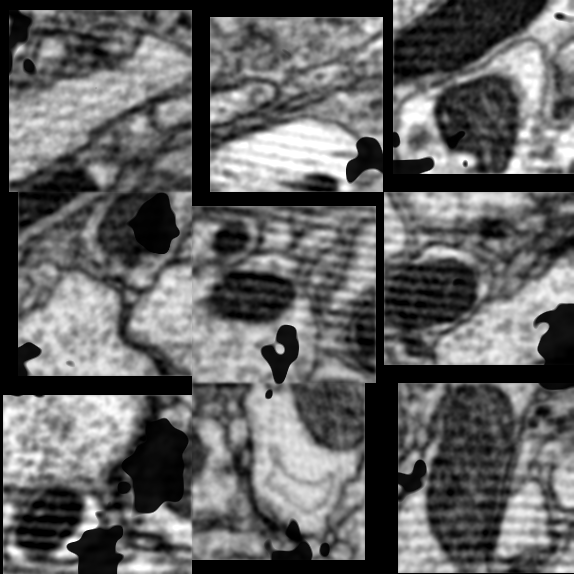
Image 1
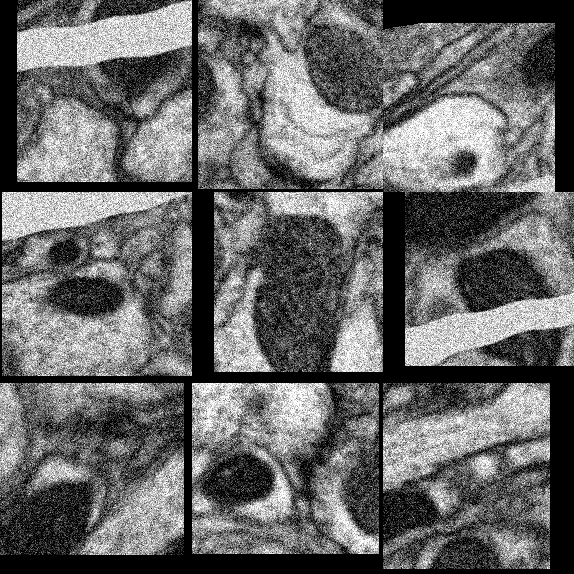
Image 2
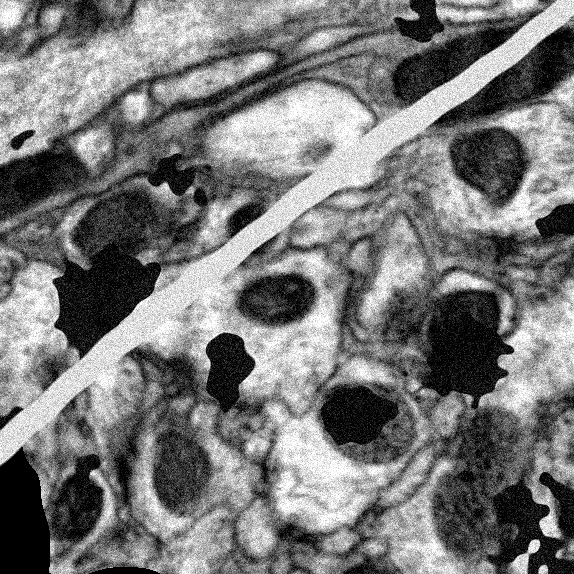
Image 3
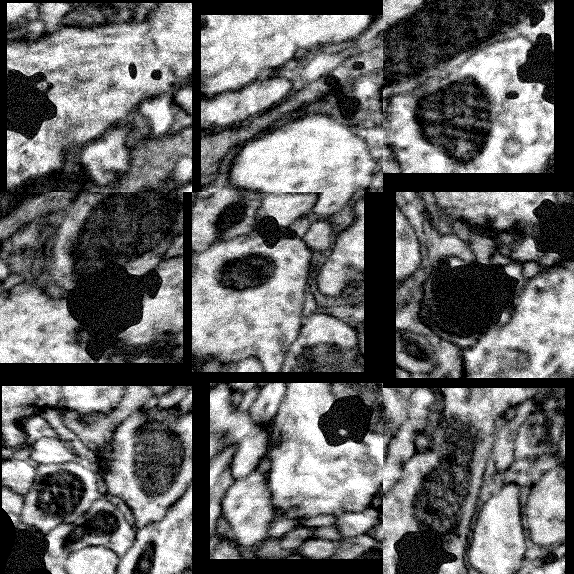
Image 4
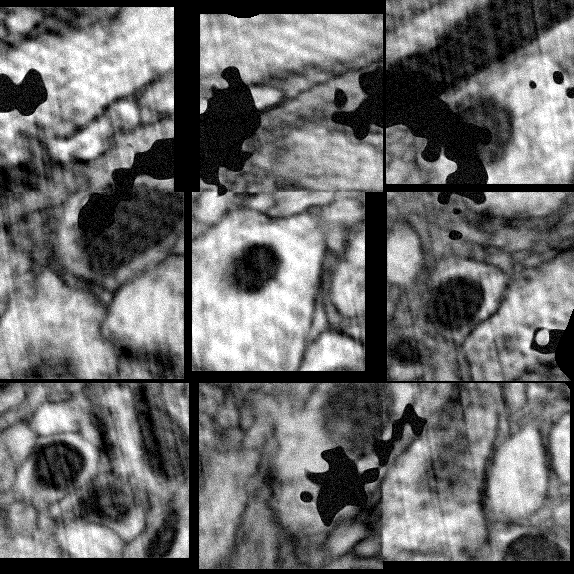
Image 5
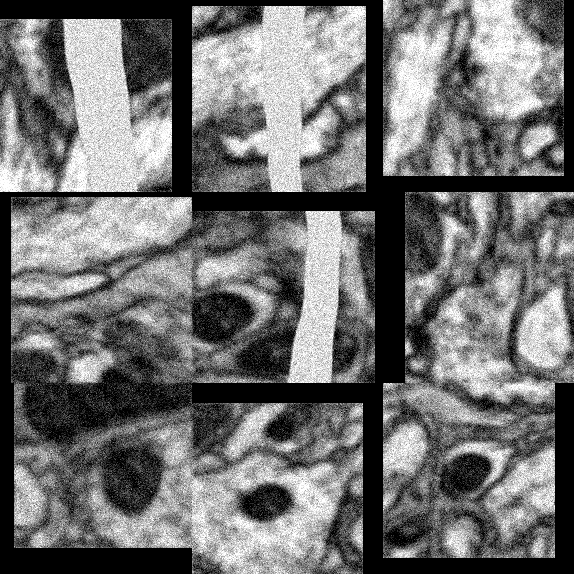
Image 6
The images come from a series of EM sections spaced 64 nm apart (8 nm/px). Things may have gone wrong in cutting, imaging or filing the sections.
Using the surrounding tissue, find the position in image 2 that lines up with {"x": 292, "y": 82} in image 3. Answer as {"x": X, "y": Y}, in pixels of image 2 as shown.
{"x": 433, "y": 100}

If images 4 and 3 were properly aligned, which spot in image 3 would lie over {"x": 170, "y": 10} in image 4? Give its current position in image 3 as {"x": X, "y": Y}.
{"x": 146, "y": 1}

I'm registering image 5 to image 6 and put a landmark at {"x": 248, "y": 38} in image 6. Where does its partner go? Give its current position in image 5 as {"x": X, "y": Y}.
{"x": 70, "y": 42}

